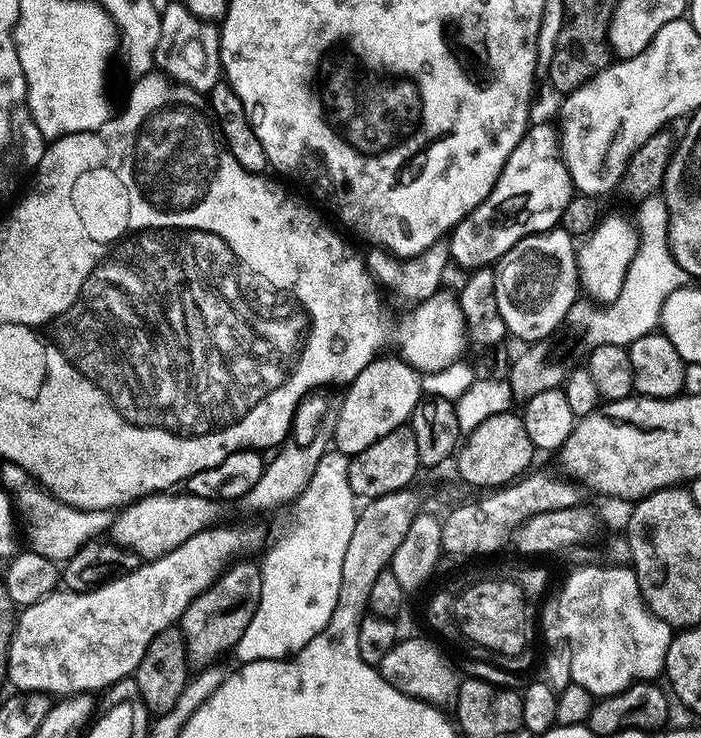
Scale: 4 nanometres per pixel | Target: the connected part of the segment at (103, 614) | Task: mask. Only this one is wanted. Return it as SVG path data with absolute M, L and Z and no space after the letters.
M219 526L203 528L201 532L194 534L194 538L186 538L186 542L182 542L182 546L174 546L174 550L162 554L157 560L142 562L133 572L125 572L122 576L114 576L111 580L105 580L103 584L98 584L94 588L88 588L84 592L57 590L51 592L49 596L44 596L32 605L21 607L18 612L20 613L20 617L14 620L12 624L12 641L8 643L7 683L9 685L13 684L16 687L13 689L19 690L21 693L38 692L47 694L52 698L65 698L68 696L77 696L79 692L96 694L99 688L108 688L111 684L116 684L119 680L126 679L127 676L129 679L135 673L138 662L142 662L142 654L146 654L146 646L150 646L153 638L162 630L173 627L179 621L180 617L183 616L186 606L190 606L193 598L198 594L202 594L212 583L215 583L216 577L228 566L233 557L237 554L248 554L248 551L259 540L260 532L256 528L219 528Z

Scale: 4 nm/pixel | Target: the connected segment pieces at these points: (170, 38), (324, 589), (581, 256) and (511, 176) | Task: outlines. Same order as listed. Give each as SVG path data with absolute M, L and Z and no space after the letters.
M170 2L161 11L162 34L158 34L158 50L155 67L172 82L185 89L193 88L196 92L211 93L213 84L221 75L220 66L220 29L211 20L203 20L194 15L182 2Z
M325 452L308 485L291 502L292 521L288 524L288 532L282 533L273 542L272 549L265 554L260 564L260 601L254 610L254 618L250 618L250 626L246 626L234 649L240 664L289 659L330 622L338 607L338 590L342 586L342 558L346 558L346 546L350 546L350 534L354 534L354 522L358 515L358 497L350 490L348 462L349 457L341 452Z
M607 214L601 215L592 231L583 237L576 254L578 284L583 291L584 288L588 291L590 299L597 300L597 305L610 304L614 298L618 298L618 290L622 290L622 282L626 282L626 270L630 270L630 262L638 250L639 241L640 233L629 217L627 220L624 216L607 216Z
M533 123L524 133L522 142L514 146L510 158L506 158L506 166L502 166L502 174L498 182L494 182L494 190L478 205L462 222L458 222L447 237L448 255L453 265L460 268L475 270L495 265L522 238L533 236L539 232L548 232L557 227L562 218L562 210L566 210L566 202L574 195L572 179L570 178L564 160L560 156L560 141L555 127L548 124Z

